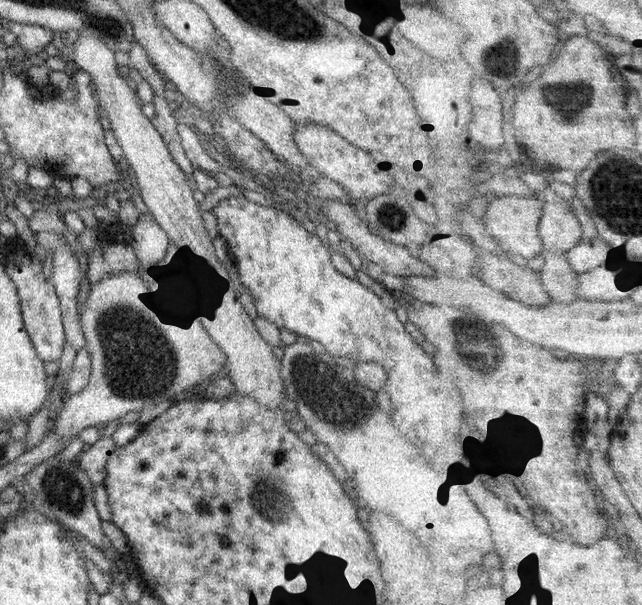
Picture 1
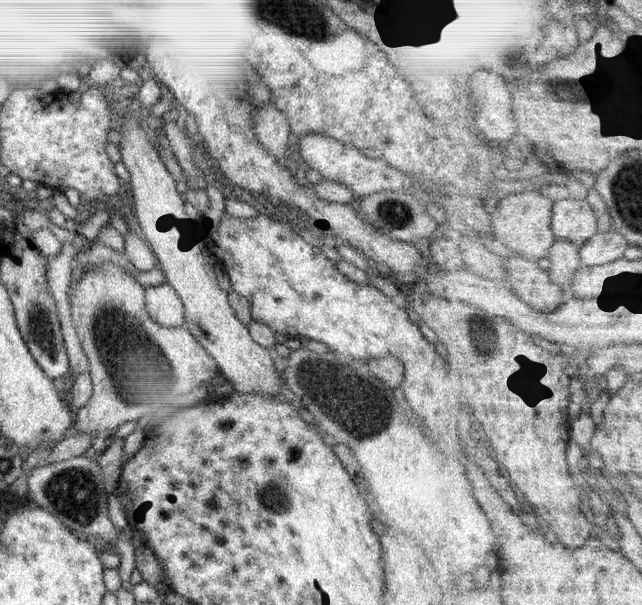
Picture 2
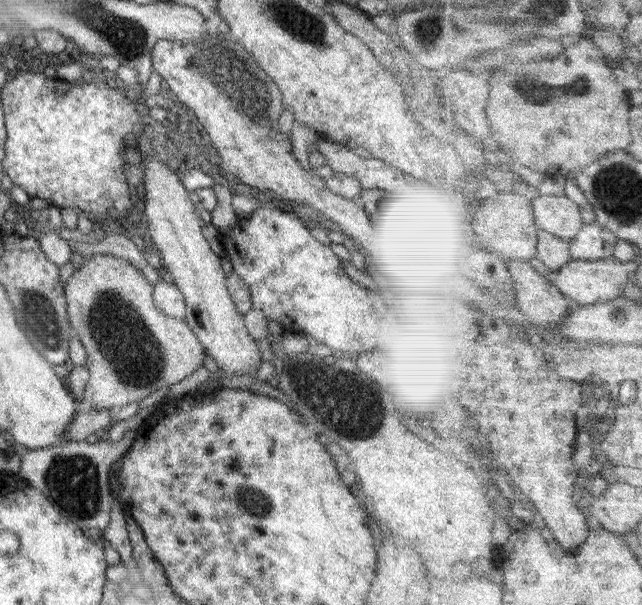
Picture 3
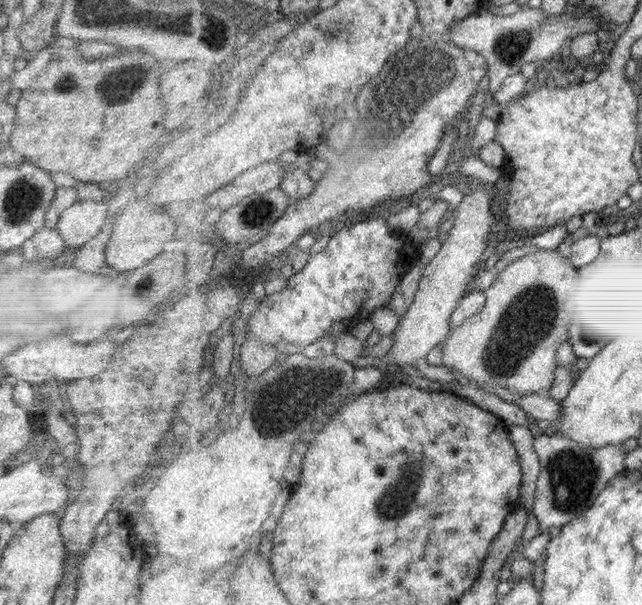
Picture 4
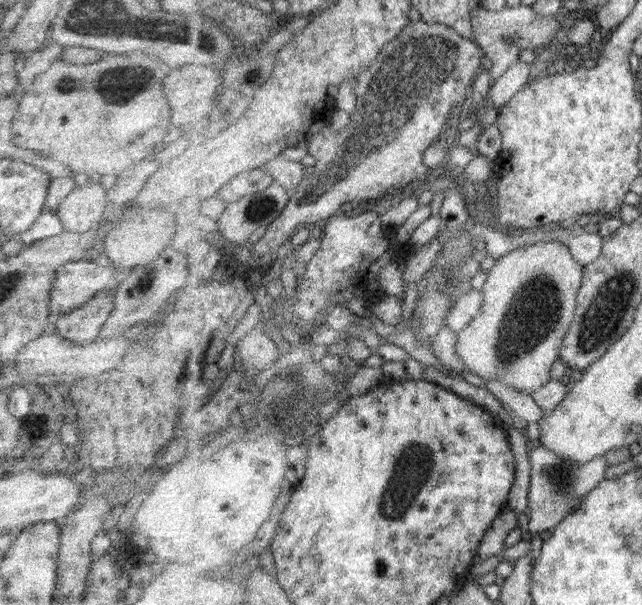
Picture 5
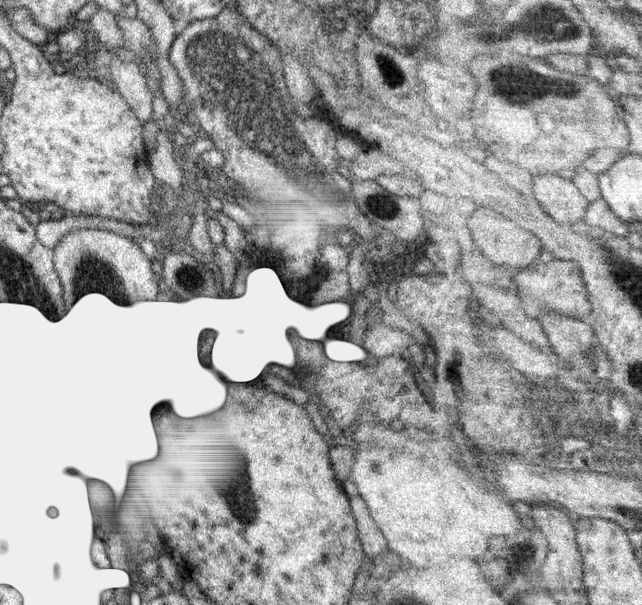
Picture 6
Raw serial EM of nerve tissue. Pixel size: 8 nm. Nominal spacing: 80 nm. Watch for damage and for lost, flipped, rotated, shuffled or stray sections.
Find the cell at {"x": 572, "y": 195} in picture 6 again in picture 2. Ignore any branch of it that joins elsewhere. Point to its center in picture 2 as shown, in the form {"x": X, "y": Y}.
{"x": 575, "y": 220}

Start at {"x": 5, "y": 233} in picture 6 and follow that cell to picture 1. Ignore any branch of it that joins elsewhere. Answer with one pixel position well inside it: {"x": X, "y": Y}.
{"x": 39, "y": 307}

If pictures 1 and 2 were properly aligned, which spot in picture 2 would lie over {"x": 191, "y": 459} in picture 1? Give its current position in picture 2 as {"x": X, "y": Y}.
{"x": 200, "y": 459}

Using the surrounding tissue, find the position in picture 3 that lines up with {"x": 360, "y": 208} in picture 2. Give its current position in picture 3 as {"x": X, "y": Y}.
{"x": 363, "y": 204}

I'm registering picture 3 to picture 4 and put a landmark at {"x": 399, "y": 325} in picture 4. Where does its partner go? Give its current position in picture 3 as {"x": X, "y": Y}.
{"x": 239, "y": 320}

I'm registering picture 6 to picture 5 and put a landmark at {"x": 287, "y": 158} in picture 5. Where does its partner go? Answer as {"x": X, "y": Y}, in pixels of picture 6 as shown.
{"x": 360, "y": 157}

